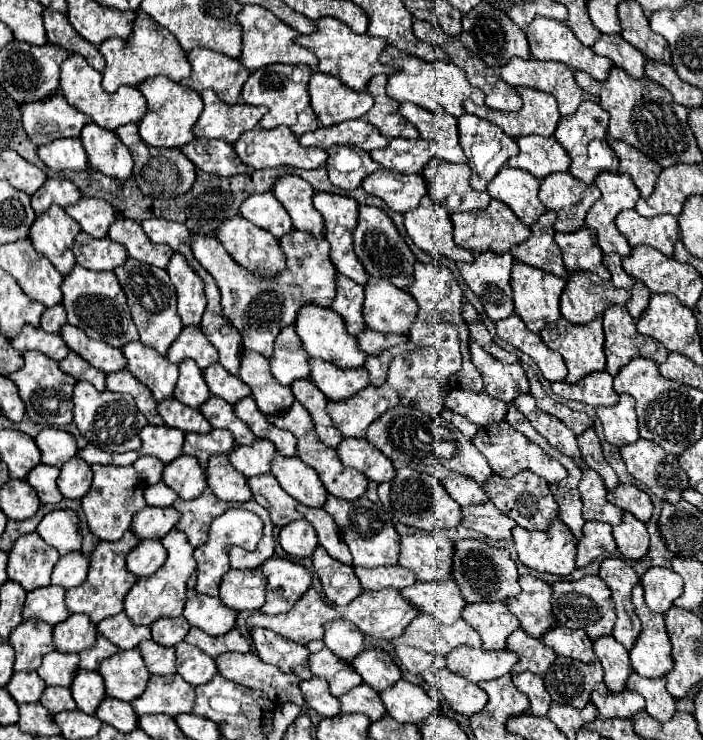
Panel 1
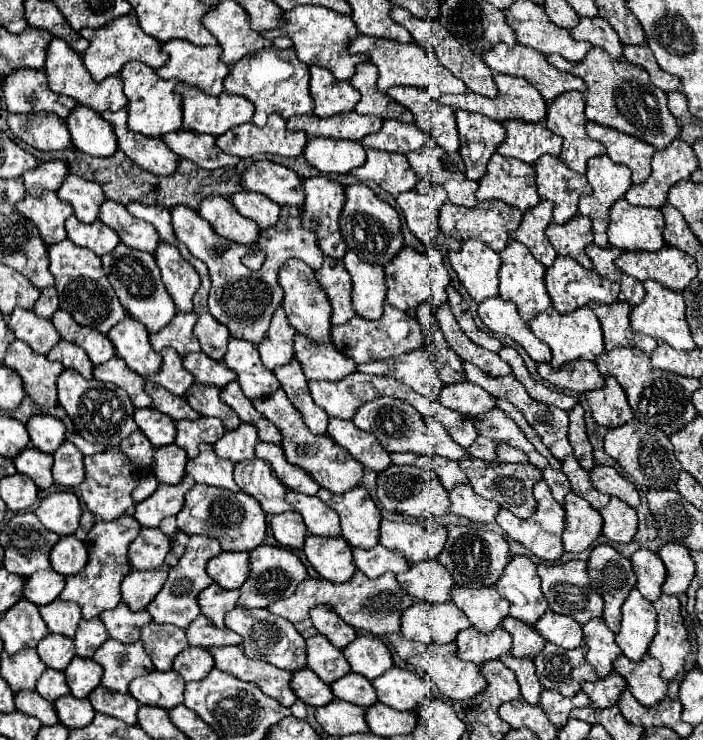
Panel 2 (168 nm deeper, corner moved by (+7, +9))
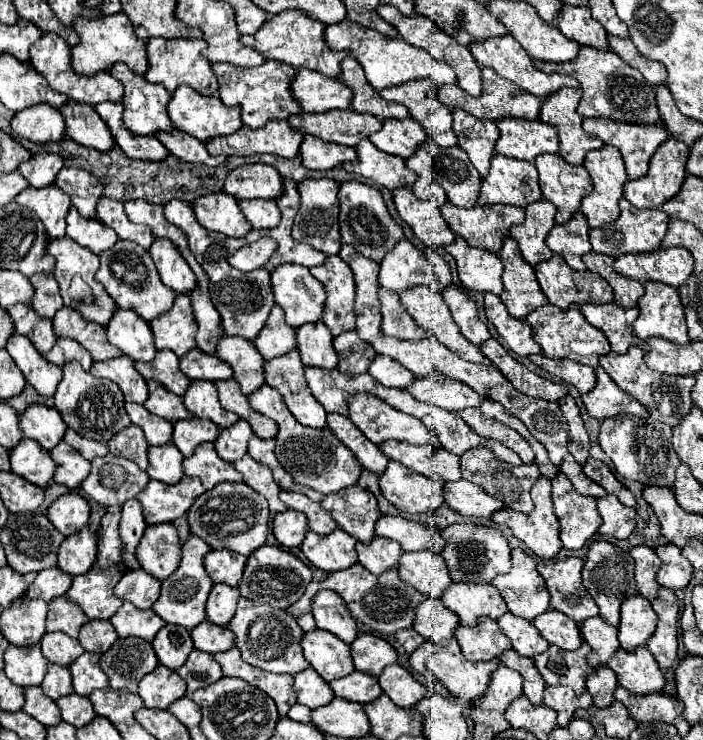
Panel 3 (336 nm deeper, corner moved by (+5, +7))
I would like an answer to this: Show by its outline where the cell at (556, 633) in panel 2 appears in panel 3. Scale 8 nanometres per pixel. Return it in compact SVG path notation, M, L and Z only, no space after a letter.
M546 610L534 620L534 626L540 630L542 638L548 640L548 644L562 650L576 650L582 644L578 624L558 610Z

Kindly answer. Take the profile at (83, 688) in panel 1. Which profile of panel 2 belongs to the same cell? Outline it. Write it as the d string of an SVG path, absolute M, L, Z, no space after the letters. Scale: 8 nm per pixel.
M76 656L68 668L64 670L66 682L70 686L72 696L76 698L88 698L88 694L100 684L102 678L102 666L96 664L92 658L80 658Z

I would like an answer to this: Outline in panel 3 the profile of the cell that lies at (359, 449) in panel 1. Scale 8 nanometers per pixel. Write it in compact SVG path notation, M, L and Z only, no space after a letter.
M328 414L328 428L338 436L340 442L344 442L354 452L354 456L366 470L382 474L388 464L388 458L346 416Z

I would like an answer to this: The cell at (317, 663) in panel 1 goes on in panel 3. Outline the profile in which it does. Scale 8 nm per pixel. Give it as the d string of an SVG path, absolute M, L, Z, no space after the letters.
M314 628L310 632L304 632L300 644L310 666L326 682L344 678L356 670L350 656L350 646L326 630Z

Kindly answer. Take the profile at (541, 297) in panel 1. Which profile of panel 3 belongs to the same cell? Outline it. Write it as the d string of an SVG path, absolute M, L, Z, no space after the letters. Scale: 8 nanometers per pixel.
M506 238L502 250L498 252L502 264L504 264L504 292L500 300L504 302L506 310L514 318L524 318L532 310L536 310L542 304L548 304L548 298L542 294L534 268L522 258L518 250L518 242L514 238Z

